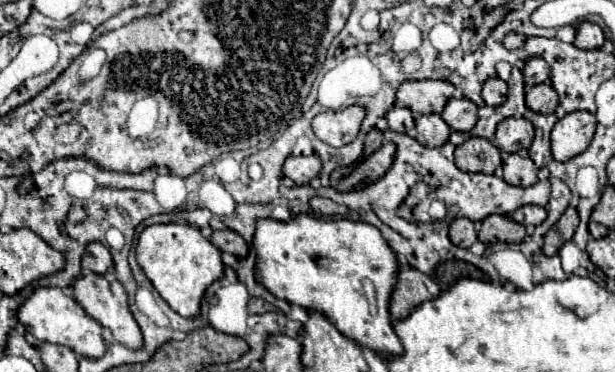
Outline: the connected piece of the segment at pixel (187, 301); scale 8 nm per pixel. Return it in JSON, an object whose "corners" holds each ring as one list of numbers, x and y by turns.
{"corners":[[185,223,151,225,143,229,135,253,141,271,153,283,157,293,173,311,187,319,195,319,199,315,199,307,207,287,213,281,221,279,225,271,221,251,211,241,207,241,197,227]]}

